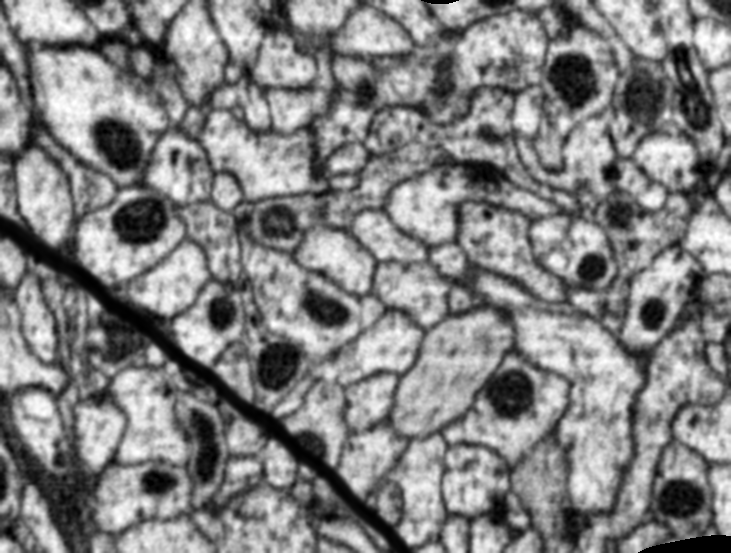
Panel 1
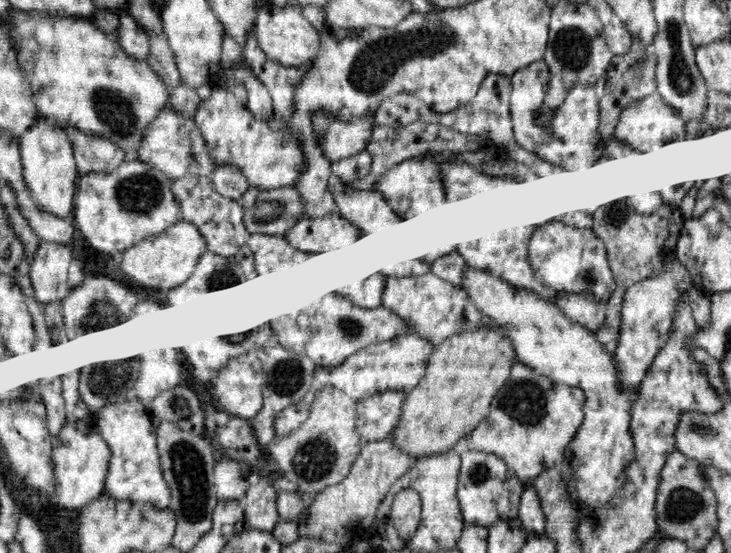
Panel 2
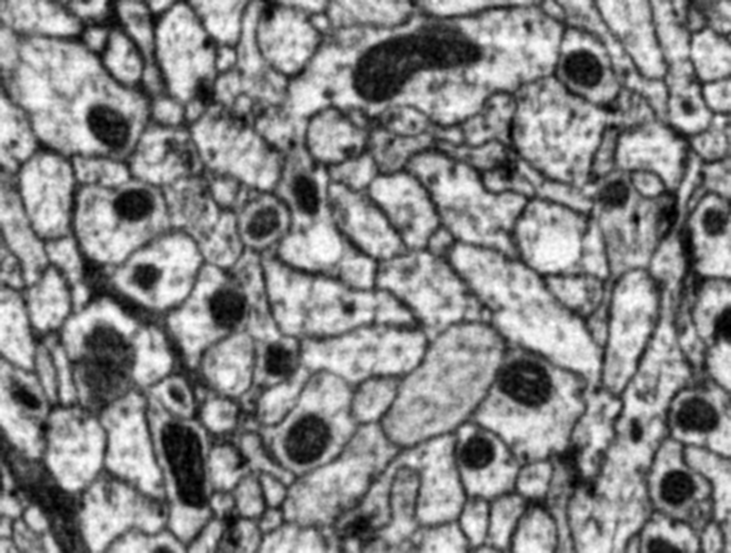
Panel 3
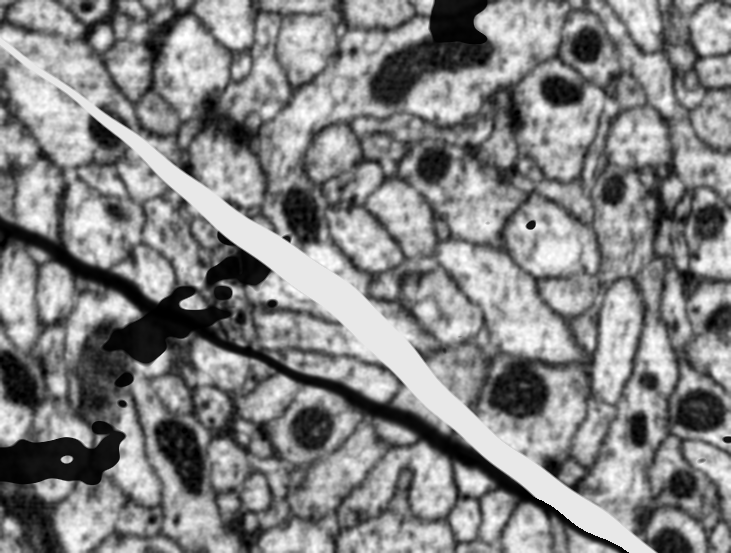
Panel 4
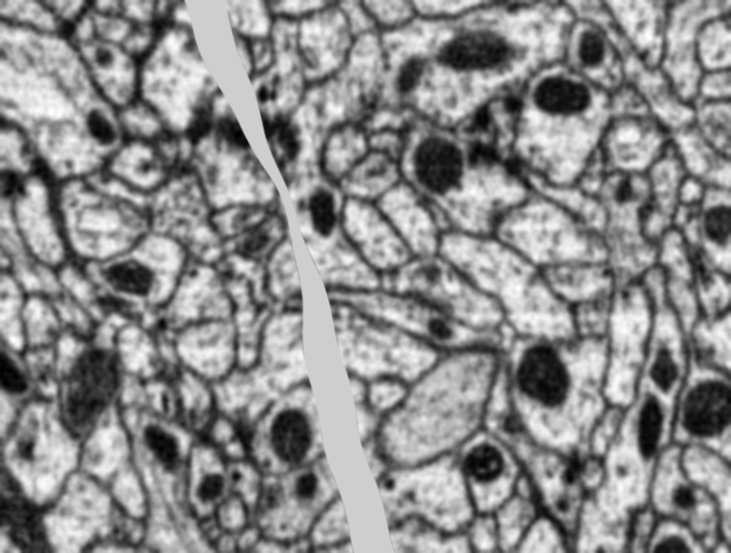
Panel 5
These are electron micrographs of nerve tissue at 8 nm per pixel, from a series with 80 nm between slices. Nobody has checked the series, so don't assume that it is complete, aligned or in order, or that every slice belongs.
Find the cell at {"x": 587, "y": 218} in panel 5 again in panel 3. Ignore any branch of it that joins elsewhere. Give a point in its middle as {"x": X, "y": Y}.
{"x": 564, "y": 194}

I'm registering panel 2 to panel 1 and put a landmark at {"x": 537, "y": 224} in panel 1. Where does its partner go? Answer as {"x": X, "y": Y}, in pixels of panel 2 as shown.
{"x": 541, "y": 235}

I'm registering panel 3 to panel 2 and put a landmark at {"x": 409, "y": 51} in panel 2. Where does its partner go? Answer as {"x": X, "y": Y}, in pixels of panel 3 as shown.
{"x": 413, "y": 57}

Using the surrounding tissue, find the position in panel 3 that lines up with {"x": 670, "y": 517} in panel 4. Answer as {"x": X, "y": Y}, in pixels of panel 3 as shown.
{"x": 659, "y": 520}

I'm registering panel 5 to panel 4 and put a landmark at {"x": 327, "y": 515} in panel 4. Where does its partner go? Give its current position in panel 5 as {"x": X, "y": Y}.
{"x": 303, "y": 535}

